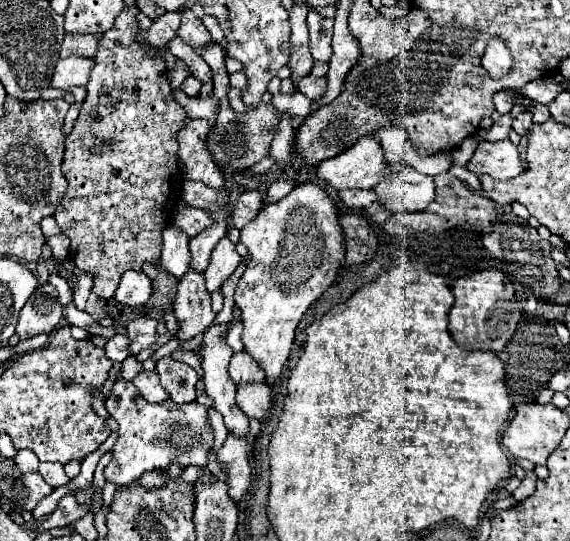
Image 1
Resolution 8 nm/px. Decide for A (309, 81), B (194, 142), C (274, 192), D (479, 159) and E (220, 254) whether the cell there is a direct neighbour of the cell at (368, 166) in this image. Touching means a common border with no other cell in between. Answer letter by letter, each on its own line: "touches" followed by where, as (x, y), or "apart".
A: apart
B: apart
C: apart
D: apart
E: apart

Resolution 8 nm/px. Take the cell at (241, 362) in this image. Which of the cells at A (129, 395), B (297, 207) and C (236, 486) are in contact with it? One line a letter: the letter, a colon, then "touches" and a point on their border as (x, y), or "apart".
A: apart
B: touches (256, 364)
C: apart

